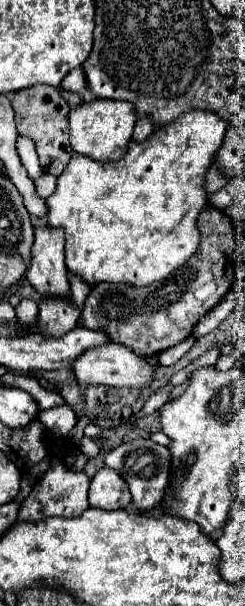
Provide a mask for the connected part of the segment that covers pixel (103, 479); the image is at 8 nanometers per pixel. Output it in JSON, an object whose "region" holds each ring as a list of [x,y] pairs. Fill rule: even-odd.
{"region":[[[102,468],[92,478],[88,500],[90,500],[90,506],[102,508],[102,510],[118,510],[128,506],[132,496],[124,478],[116,470]]]}

